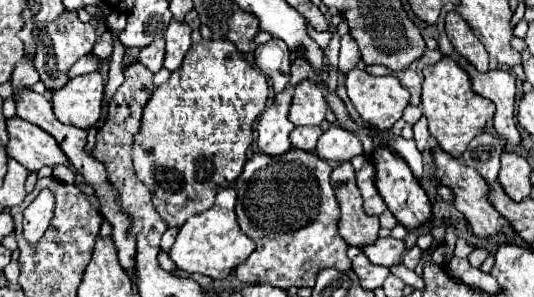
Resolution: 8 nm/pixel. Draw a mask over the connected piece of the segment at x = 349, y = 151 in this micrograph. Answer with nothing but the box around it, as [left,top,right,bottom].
[315,126,363,162]

